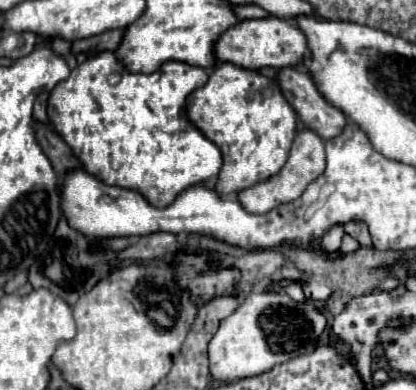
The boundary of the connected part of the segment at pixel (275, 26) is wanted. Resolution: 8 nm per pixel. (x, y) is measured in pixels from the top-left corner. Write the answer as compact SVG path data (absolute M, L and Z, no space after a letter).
M277 16L237 22L227 32L223 32L223 36L217 38L213 52L219 62L231 62L247 70L257 70L263 66L271 66L277 70L287 66L297 66L303 62L305 56L309 56L305 34L297 28L295 22Z

